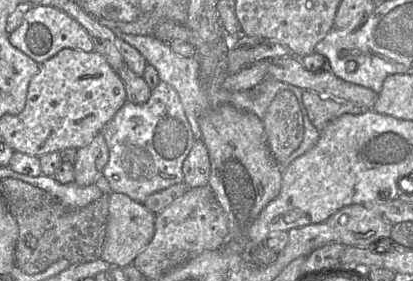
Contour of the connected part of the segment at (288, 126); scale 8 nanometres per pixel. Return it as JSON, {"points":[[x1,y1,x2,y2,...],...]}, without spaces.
{"points":[[289,90,279,92,262,120,269,148,278,162,289,157,301,144,304,123,298,100]]}

